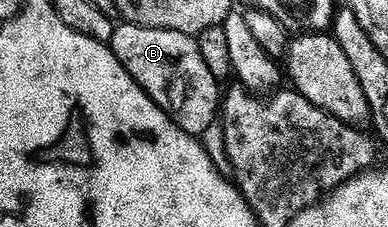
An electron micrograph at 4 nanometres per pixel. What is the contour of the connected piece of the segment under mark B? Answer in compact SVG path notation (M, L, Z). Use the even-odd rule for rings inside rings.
M124 22L117 27L110 47L132 81L179 128L200 138L208 127L217 123L216 112L218 116L222 108L222 84L206 67L197 37Z

